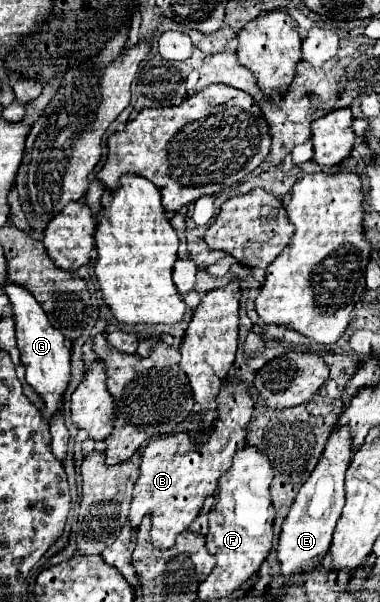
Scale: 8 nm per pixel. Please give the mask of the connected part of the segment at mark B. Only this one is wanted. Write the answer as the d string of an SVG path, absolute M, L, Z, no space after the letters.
M226 381L216 401L218 401L218 417L214 421L214 431L206 443L194 445L186 433L176 433L172 437L156 439L142 449L140 475L134 485L128 523L132 529L136 529L142 517L150 513L152 519L150 537L156 549L172 547L176 537L184 529L188 529L188 525L202 509L204 499L216 491L222 473L230 469L234 453L244 445L246 425L252 417L254 407L248 389L238 381Z

